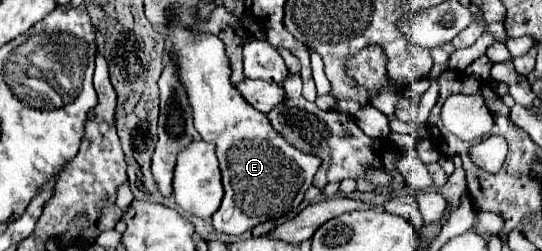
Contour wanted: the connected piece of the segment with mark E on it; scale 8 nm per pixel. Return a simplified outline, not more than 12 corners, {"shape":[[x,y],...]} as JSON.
{"shape":[[168,25],[194,127],[216,143],[214,229],[242,235],[302,203],[320,157],[230,83],[216,35]]}

